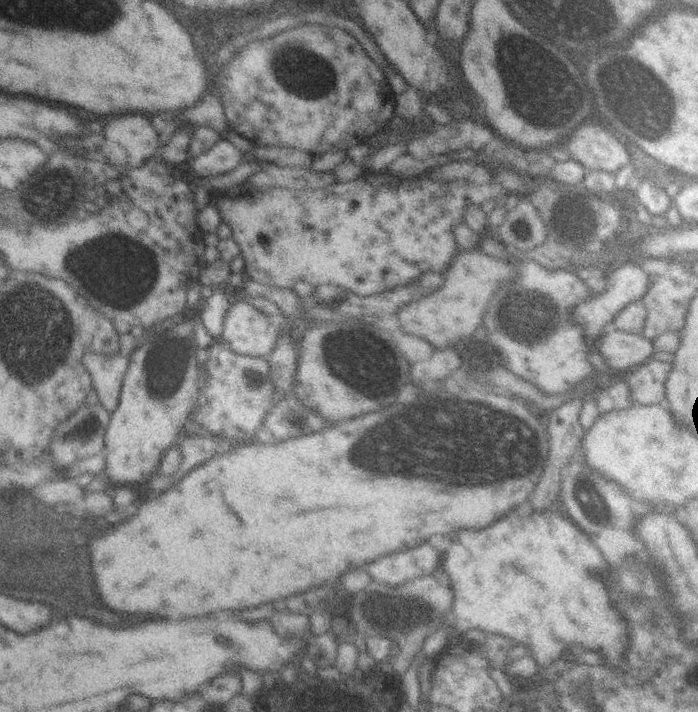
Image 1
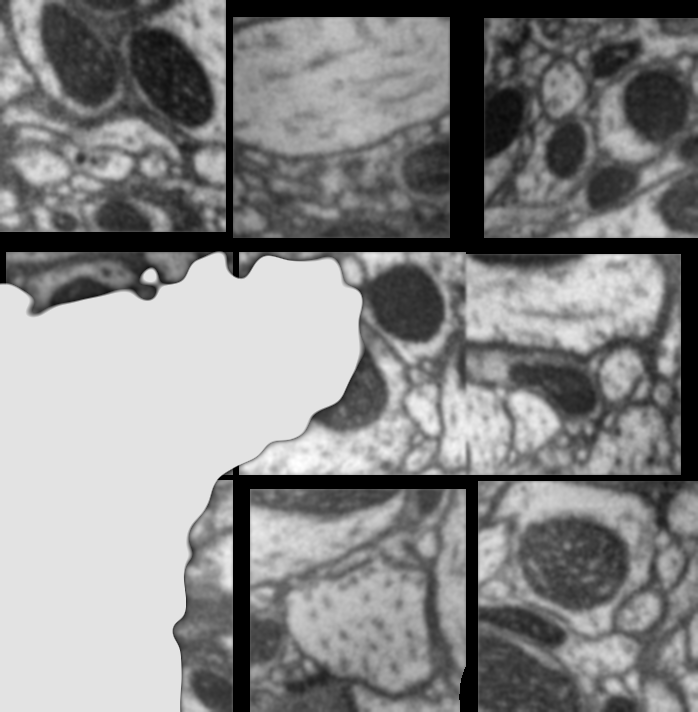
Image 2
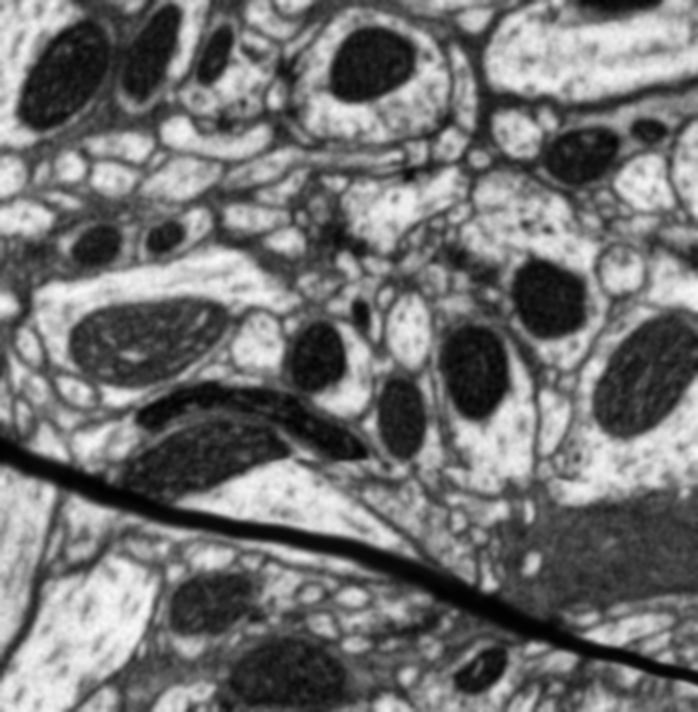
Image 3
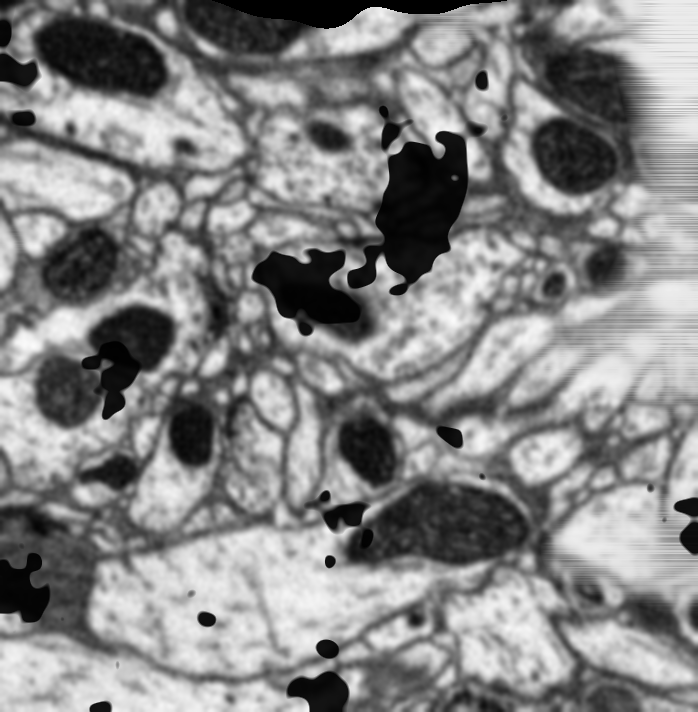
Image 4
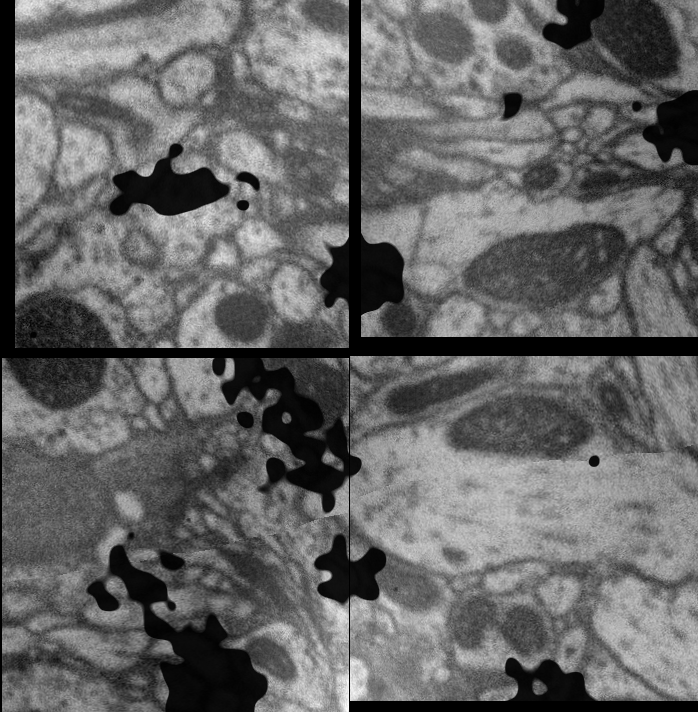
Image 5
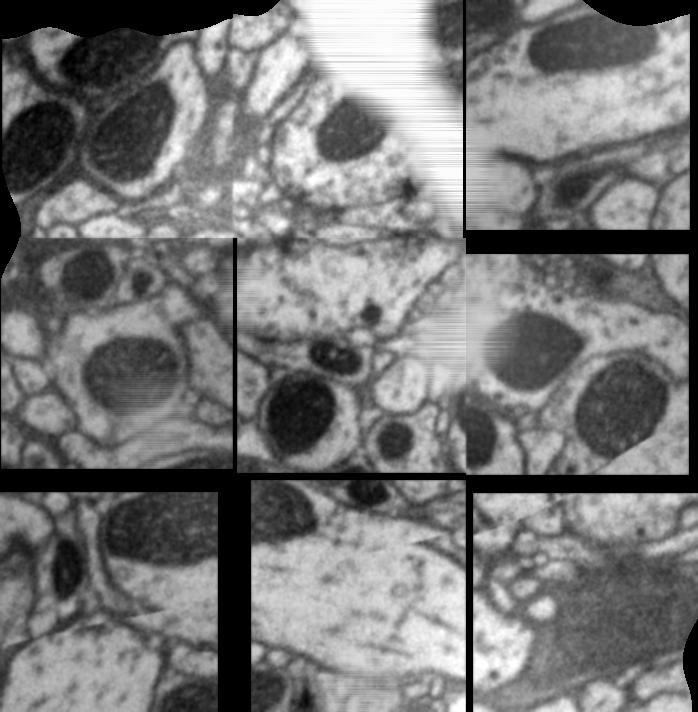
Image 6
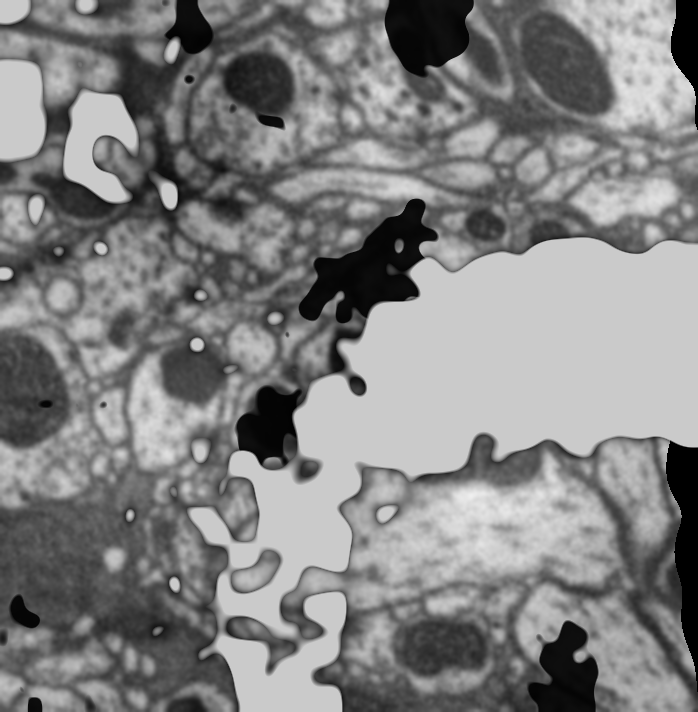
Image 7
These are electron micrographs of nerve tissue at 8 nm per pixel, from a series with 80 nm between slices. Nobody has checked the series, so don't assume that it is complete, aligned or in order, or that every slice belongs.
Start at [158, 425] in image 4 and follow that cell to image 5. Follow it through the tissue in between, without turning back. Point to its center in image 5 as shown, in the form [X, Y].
[151, 375]

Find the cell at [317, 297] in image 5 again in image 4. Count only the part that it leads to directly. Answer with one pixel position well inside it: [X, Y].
[273, 398]

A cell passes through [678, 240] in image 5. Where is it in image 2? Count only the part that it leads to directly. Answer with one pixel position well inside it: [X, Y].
[669, 567]

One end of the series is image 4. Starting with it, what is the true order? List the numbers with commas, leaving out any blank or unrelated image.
4, 1, 6, 2, 3, 7, 5

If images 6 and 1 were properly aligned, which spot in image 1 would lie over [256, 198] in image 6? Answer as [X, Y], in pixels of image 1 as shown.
[401, 136]

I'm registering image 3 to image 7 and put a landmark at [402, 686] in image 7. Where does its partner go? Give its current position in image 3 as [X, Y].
[239, 642]

